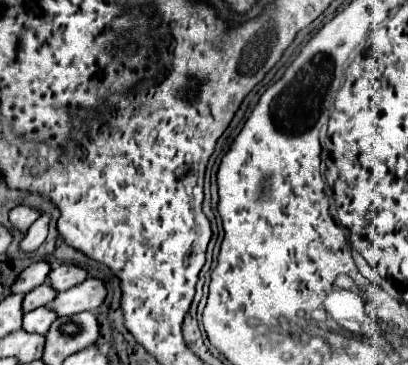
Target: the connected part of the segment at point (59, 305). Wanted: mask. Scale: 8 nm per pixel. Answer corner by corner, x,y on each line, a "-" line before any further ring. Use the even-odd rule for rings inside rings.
86,278
72,290
58,292
48,308
56,310
56,316
72,316
84,310
96,310
106,298
106,286
102,280

